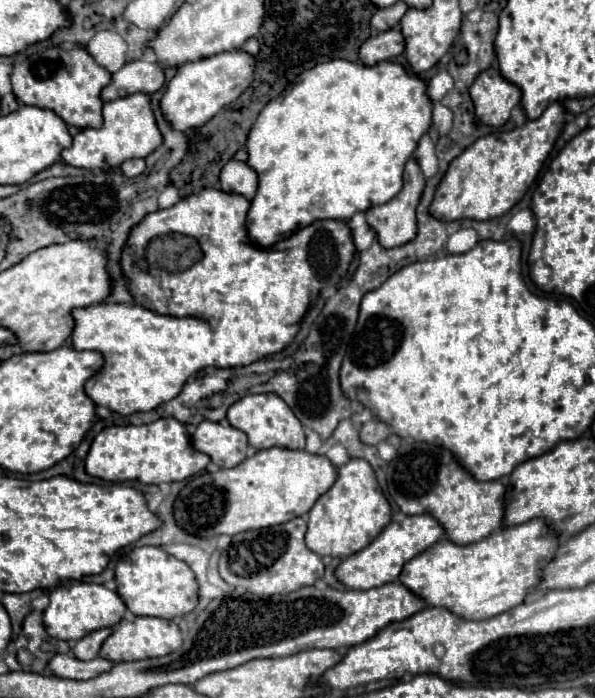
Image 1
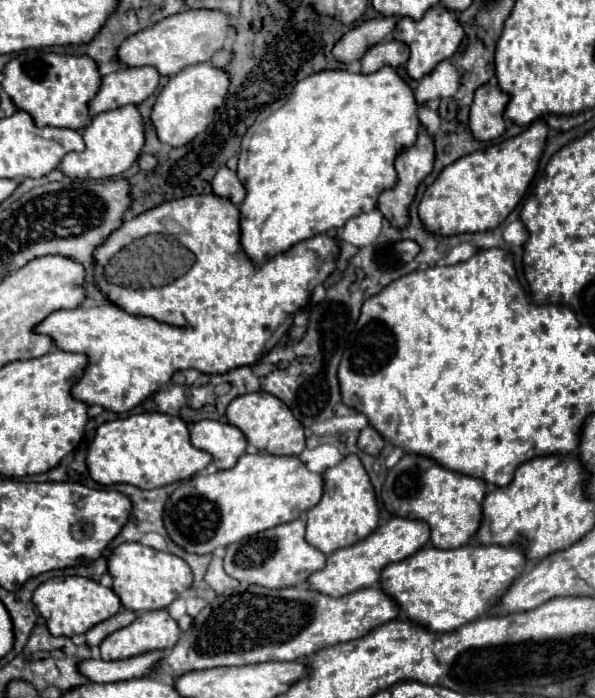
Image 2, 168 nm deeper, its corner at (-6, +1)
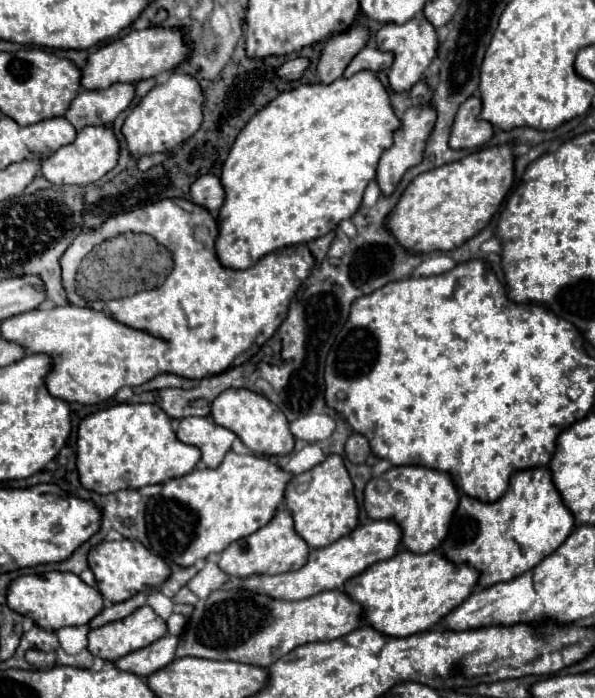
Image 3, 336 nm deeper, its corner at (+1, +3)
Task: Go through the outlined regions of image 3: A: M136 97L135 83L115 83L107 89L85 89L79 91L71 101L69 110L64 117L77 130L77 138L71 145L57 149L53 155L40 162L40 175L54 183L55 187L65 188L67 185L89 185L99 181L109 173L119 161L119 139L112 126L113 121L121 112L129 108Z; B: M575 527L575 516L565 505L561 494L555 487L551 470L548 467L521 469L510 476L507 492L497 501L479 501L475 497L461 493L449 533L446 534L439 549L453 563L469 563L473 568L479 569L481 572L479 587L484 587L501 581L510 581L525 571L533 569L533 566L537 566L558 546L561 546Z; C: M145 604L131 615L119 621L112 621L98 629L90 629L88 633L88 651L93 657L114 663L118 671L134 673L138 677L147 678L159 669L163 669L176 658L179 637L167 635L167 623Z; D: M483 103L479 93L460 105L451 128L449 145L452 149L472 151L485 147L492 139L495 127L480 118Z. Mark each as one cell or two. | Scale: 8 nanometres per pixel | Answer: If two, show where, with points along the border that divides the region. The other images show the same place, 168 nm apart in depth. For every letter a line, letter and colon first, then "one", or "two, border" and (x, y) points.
A: two, border (111, 125), (87, 124), (77, 132)
B: one
C: two, border (166, 635), (120, 656), (113, 662)
D: one

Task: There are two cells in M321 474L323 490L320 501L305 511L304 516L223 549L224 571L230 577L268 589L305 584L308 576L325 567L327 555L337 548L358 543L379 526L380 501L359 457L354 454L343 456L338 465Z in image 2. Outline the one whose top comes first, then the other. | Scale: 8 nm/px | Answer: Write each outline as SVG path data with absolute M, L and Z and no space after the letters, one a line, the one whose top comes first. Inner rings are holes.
M354 454L343 456L342 461L322 474L323 490L320 501L304 512L306 517L305 538L310 545L326 555L337 548L358 543L381 523L380 501L370 482L368 472L359 457Z
M306 517L276 525L232 543L223 549L224 571L246 583L254 583L268 589L281 589L281 587L305 584L308 576L325 567L327 555L313 547L306 541Z

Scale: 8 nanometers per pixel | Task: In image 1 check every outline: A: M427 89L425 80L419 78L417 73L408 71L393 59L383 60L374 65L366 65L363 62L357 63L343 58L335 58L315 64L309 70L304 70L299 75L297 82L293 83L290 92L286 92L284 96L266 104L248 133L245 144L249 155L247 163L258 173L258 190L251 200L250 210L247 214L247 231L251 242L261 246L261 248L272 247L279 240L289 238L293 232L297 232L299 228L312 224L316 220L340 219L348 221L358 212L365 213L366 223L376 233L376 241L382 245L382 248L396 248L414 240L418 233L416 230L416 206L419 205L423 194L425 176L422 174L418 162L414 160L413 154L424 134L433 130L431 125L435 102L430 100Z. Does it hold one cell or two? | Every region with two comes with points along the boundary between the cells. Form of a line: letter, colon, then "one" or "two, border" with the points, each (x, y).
A: two, border (412, 156), (403, 169), (402, 187), (390, 199), (371, 205), (365, 212)

